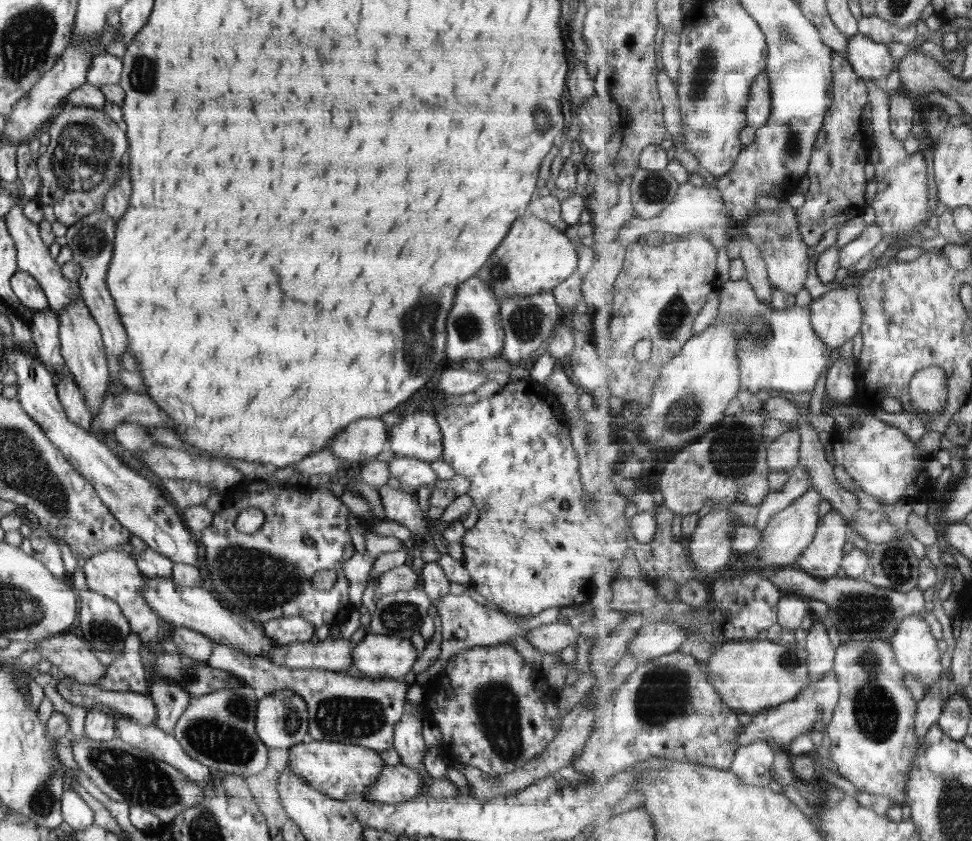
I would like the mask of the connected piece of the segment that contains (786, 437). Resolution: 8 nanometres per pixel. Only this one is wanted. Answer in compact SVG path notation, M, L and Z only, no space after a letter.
M789 426L786 432L775 439L769 448L769 463L773 470L792 472L802 460L803 438L798 428Z

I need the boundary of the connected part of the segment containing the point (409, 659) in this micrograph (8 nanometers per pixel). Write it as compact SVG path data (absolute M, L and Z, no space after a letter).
M368 632L352 650L352 667L370 679L403 679L419 658L410 639Z

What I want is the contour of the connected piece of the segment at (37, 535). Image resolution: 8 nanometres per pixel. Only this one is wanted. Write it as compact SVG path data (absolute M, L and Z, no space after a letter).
M42 525L24 538L20 547L26 554L38 559L54 576L60 579L65 576L59 546Z

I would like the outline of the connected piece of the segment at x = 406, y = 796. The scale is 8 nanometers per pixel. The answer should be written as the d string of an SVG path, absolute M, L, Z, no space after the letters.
M402 763L397 766L384 766L378 780L369 785L369 791L362 798L367 801L378 801L381 803L396 804L415 799L423 794L425 788L425 778L416 770L406 768Z

